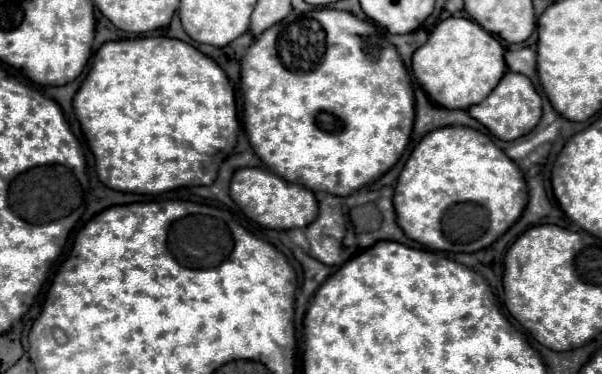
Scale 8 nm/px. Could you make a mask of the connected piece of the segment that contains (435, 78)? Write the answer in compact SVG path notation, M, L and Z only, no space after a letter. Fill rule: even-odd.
M445 18L441 20L433 32L429 34L429 40L415 50L413 54L413 74L417 76L417 80L421 82L421 86L425 88L425 92L429 94L429 98L443 106L443 108L461 108L467 110L469 106L475 106L479 102L483 102L491 90L499 84L499 80L503 78L503 74L507 72L505 66L505 58L503 58L505 50L501 46L501 42L487 30L483 30L479 24L475 24L469 18Z

